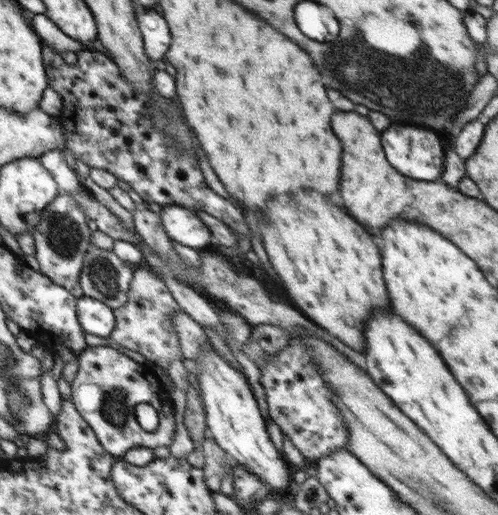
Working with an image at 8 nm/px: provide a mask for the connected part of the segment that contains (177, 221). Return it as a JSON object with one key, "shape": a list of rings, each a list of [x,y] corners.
{"shape":[[[166,205],[159,216],[169,239],[197,251],[211,248],[212,233],[196,215],[196,210]]]}

